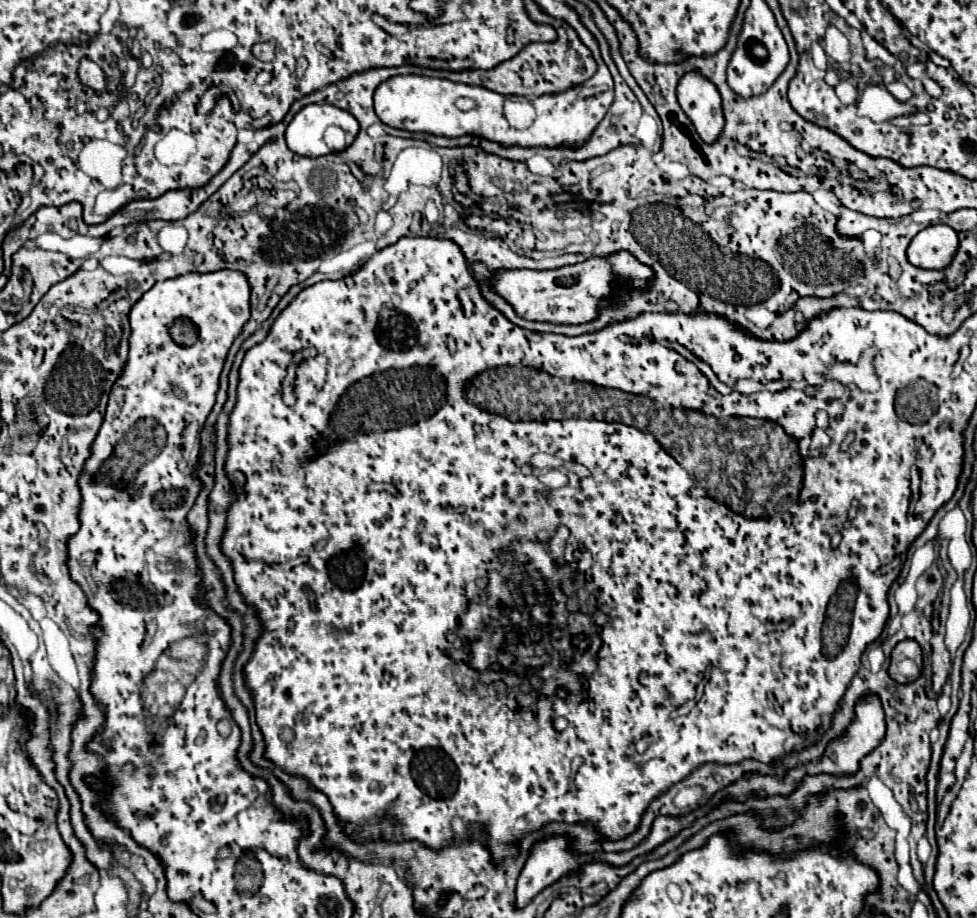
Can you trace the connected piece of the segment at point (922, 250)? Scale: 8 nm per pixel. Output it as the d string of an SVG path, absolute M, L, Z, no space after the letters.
M944 223L922 229L908 247L908 259L916 267L944 269L958 249L956 231Z

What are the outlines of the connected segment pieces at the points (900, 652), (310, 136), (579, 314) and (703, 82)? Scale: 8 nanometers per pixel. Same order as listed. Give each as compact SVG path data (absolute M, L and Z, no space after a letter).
M906 639L902 643L898 643L892 651L892 657L890 657L890 667L888 667L888 675L896 681L896 683L906 683L906 677L902 677L898 673L898 663L902 659L912 659L916 665L922 665L922 651L920 651L920 645L912 639Z
M314 103L302 107L286 129L288 147L304 157L320 157L332 153L324 143L322 135L326 127L338 125L346 131L346 145L354 141L360 131L358 121L344 109L338 109L328 103Z
M628 251L614 253L606 259L592 257L584 263L566 265L550 271L532 271L532 269L502 269L502 273L494 273L492 289L506 299L512 309L532 321L550 321L550 323L566 323L578 325L596 319L598 301L612 293L612 281L624 281L626 289L646 289L652 277L652 269L638 263Z
M696 71L686 73L678 83L678 103L704 143L714 143L720 137L724 125L722 99L708 79Z

